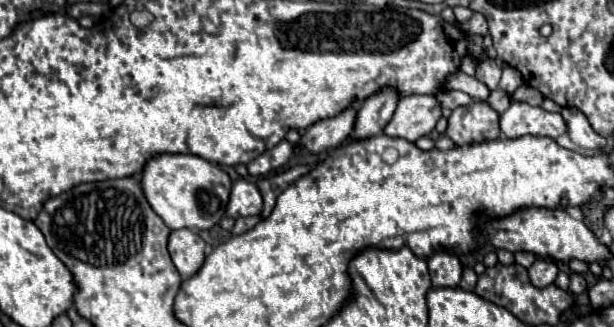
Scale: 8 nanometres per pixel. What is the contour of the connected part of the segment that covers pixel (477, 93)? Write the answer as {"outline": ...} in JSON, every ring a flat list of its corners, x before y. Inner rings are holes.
{"outline":[[461,71,457,75,453,75,453,83,449,83,449,87,445,87,445,89,461,89,467,95,471,95,473,99,479,99,479,101,485,101,487,95,489,95,489,89,483,83,479,83,477,79,469,77]]}

